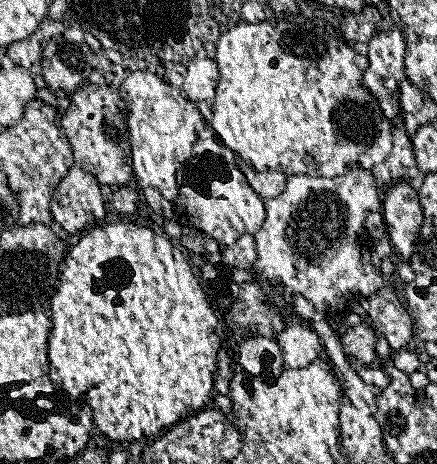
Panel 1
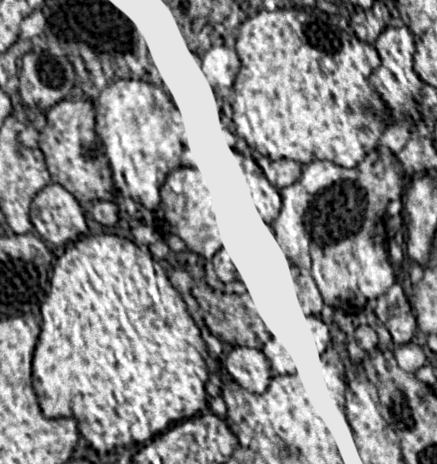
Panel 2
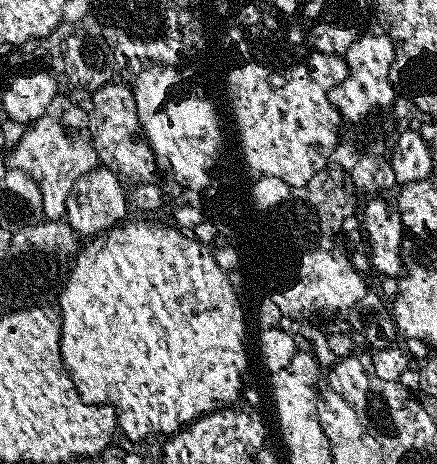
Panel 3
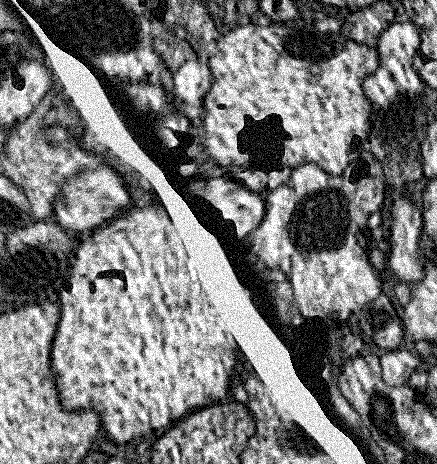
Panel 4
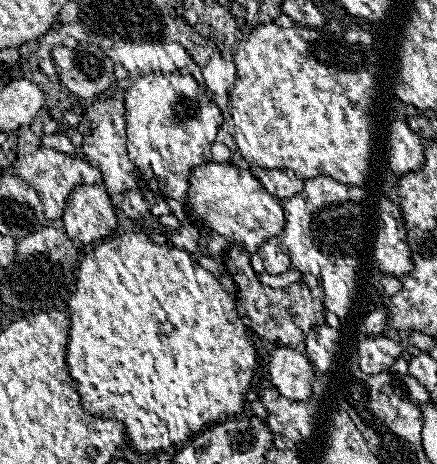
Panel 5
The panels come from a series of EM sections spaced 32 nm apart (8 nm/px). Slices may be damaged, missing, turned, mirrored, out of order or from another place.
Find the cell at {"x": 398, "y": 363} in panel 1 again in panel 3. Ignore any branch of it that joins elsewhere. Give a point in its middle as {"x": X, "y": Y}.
{"x": 391, "y": 363}

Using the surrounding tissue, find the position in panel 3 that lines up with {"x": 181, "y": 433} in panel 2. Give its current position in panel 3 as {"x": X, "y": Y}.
{"x": 209, "y": 424}

